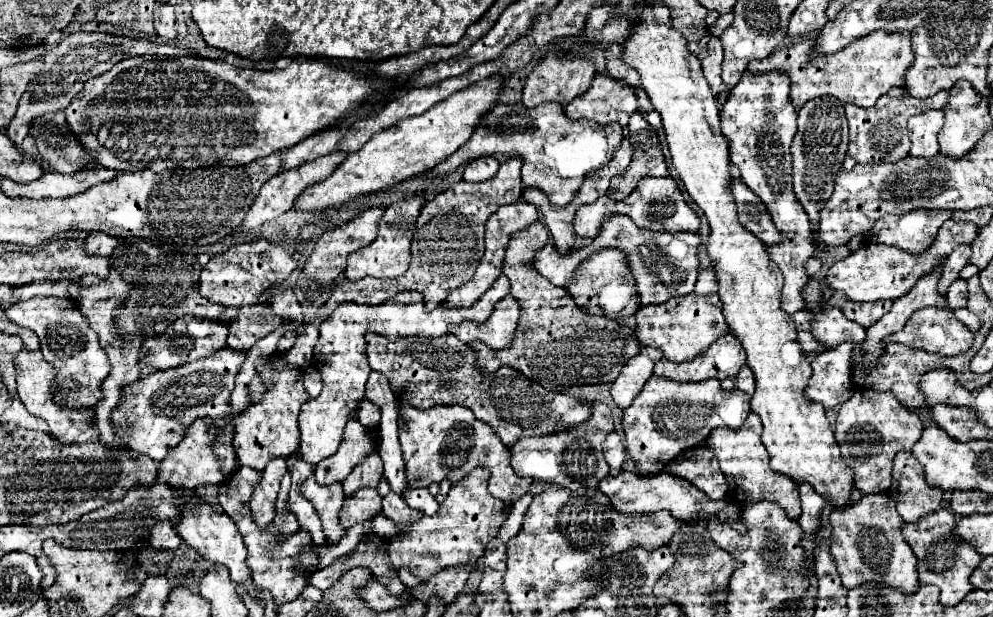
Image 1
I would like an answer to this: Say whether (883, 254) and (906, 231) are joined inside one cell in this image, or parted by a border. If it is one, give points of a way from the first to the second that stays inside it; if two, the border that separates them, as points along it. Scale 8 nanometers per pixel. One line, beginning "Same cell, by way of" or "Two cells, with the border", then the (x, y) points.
Two cells, with the border (865, 240), (871, 243), (890, 245), (903, 251), (909, 251), (909, 253), (919, 254), (933, 244), (941, 225), (952, 218)

